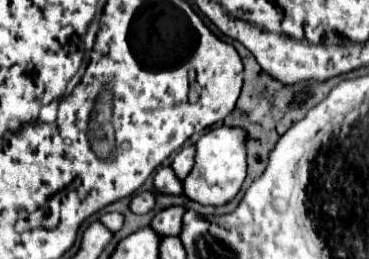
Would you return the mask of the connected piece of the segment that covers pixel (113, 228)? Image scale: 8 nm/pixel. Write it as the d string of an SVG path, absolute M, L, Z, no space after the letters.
M110 212L110 214L102 214L100 218L98 218L110 232L118 232L120 228L122 228L122 224L124 224L124 218L122 218L122 214L118 214L118 212Z

